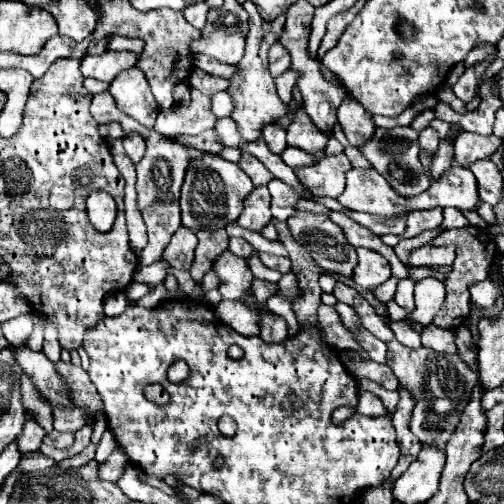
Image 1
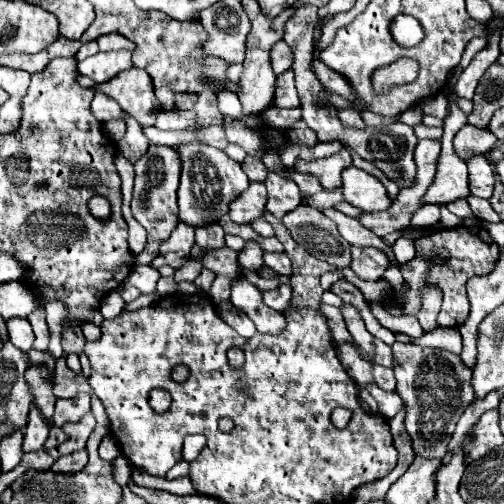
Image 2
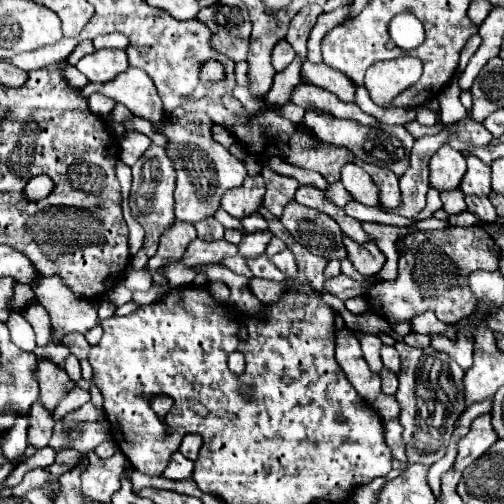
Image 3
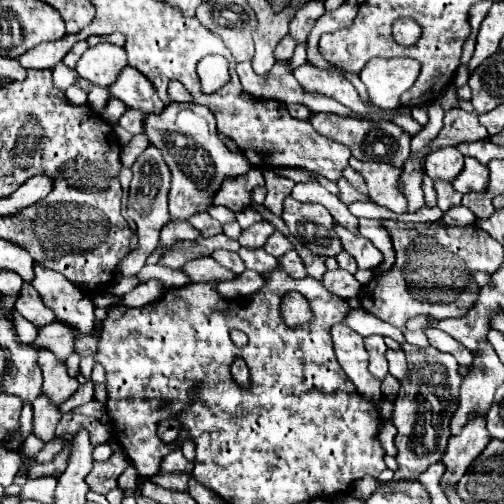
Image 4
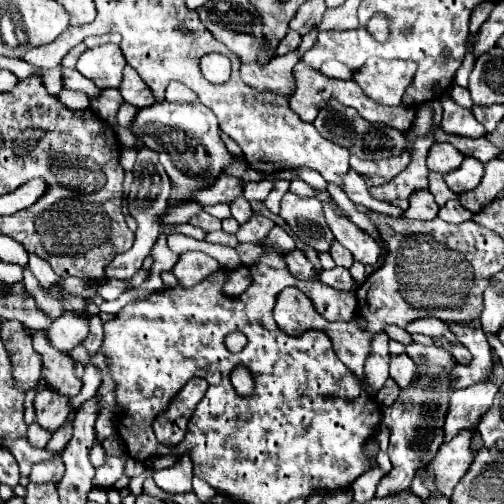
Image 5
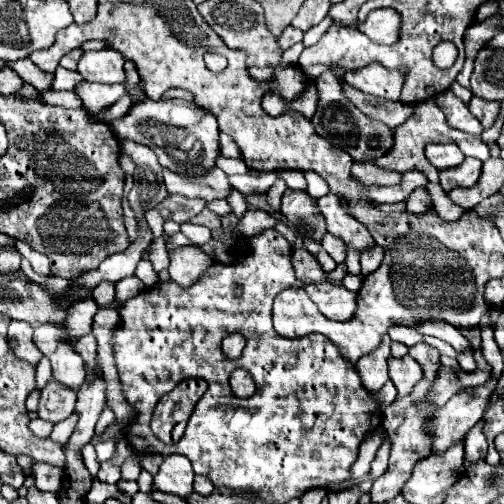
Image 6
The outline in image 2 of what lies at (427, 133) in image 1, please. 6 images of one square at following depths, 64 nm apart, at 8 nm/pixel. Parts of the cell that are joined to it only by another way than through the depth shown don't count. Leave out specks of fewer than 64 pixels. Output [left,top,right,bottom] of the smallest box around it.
[414,124,442,140]

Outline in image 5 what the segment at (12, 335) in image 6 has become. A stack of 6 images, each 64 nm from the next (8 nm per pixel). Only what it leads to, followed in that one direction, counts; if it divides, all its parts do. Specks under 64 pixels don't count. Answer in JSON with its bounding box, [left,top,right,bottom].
[5,330,40,388]

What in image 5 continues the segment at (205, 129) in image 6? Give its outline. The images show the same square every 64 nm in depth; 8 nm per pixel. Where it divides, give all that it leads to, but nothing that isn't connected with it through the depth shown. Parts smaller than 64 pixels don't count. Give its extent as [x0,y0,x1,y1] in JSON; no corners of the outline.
[118,66,236,204]

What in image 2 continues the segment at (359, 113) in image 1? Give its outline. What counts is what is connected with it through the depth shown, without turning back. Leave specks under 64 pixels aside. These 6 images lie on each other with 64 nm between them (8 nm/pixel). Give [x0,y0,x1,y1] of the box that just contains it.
[338,110,366,128]

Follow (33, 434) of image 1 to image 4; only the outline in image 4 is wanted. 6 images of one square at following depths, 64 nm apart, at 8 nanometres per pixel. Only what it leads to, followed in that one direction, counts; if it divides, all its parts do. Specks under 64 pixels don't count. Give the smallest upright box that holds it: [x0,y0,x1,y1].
[32,394,62,442]

